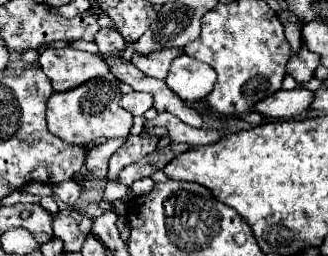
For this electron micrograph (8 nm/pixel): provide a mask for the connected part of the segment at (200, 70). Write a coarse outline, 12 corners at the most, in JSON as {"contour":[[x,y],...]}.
{"contour":[[190,55],[172,61],[166,85],[184,103],[212,91],[214,69]]}

